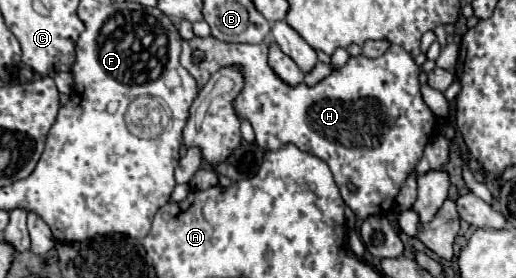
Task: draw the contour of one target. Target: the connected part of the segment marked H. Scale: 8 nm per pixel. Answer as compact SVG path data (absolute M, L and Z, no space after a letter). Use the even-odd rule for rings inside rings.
M193 37L191 41L183 41L181 65L195 77L199 87L203 87L205 81L209 81L211 73L215 73L221 67L233 67L233 65L241 67L245 87L241 95L235 99L235 111L241 119L247 119L253 125L257 145L261 145L261 149L265 151L277 151L283 145L291 143L297 149L323 159L333 173L333 179L341 191L345 205L357 215L359 221L363 221L369 215L385 215L389 213L389 209L395 207L395 197L401 185L405 183L407 175L413 171L417 161L421 159L425 145L435 137L433 129L437 117L425 105L419 91L421 69L417 67L413 57L399 45L391 45L381 57L375 59L369 59L365 55L351 57L343 67L333 69L331 75L327 75L315 87L285 85L273 73L273 69L269 69L267 43L249 45L249 43L225 43L225 41L217 41L215 37L205 37L205 39ZM193 51L203 51L203 59L199 63L193 61ZM349 183L357 185L357 193L349 191L347 187Z

